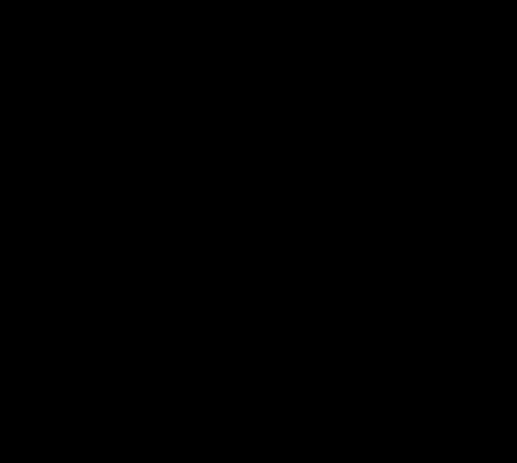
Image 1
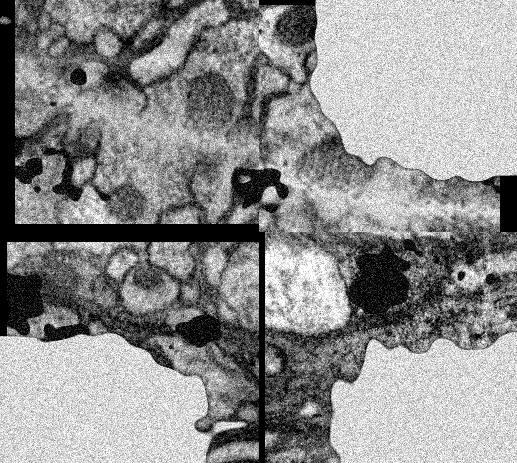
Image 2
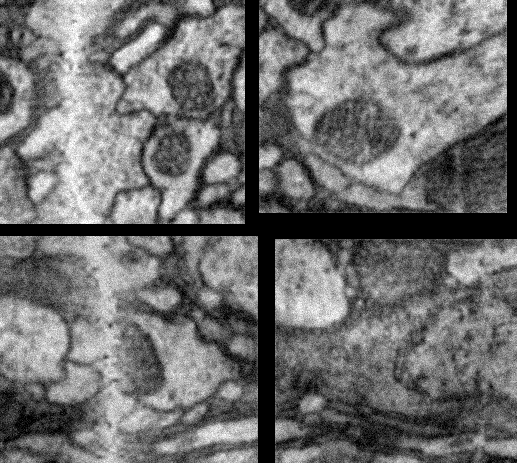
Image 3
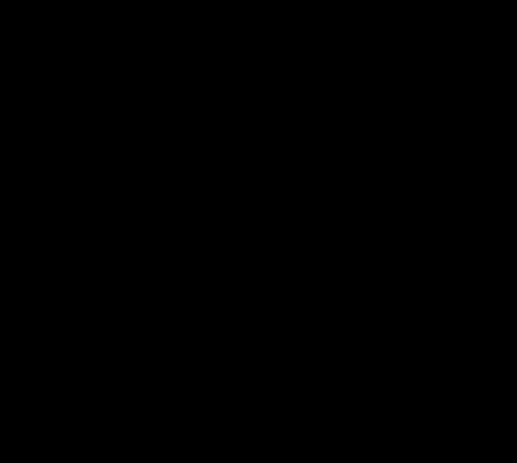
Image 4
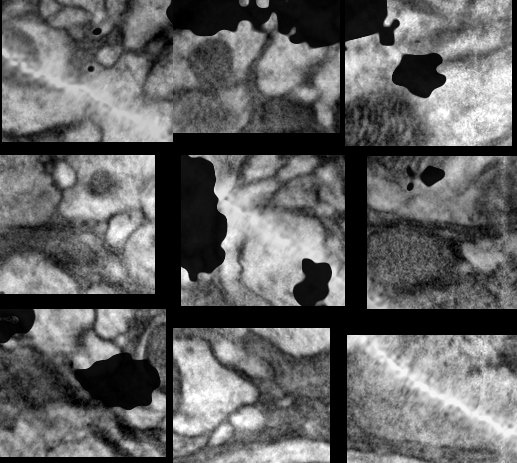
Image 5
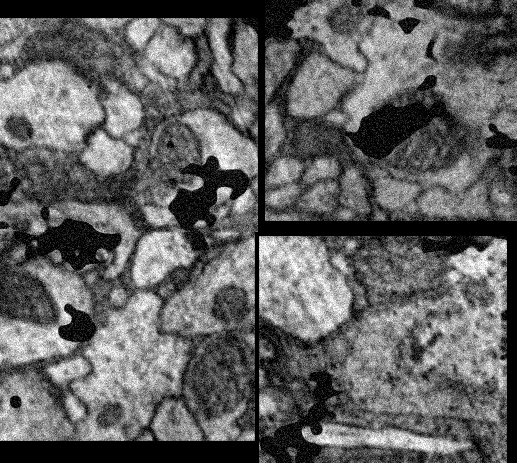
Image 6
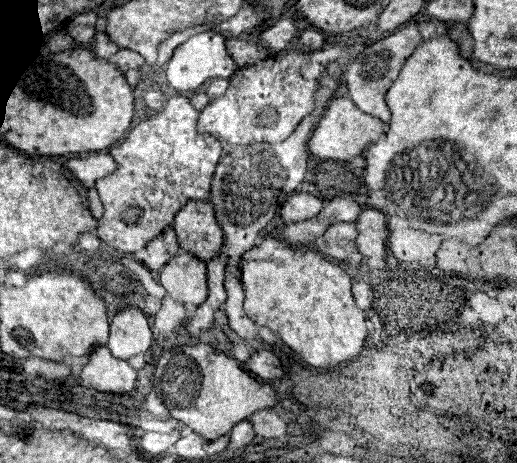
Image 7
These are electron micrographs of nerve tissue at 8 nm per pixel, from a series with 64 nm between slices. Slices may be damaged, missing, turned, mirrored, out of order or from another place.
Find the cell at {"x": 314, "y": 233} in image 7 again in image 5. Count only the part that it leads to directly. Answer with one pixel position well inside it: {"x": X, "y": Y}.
{"x": 256, "y": 194}

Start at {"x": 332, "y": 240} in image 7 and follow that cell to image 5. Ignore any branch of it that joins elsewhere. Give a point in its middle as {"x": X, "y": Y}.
{"x": 302, "y": 192}

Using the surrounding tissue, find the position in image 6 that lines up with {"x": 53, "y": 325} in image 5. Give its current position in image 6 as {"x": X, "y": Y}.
{"x": 63, "y": 126}

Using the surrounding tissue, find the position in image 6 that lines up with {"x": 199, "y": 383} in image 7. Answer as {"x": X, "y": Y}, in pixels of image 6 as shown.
{"x": 197, "y": 152}

